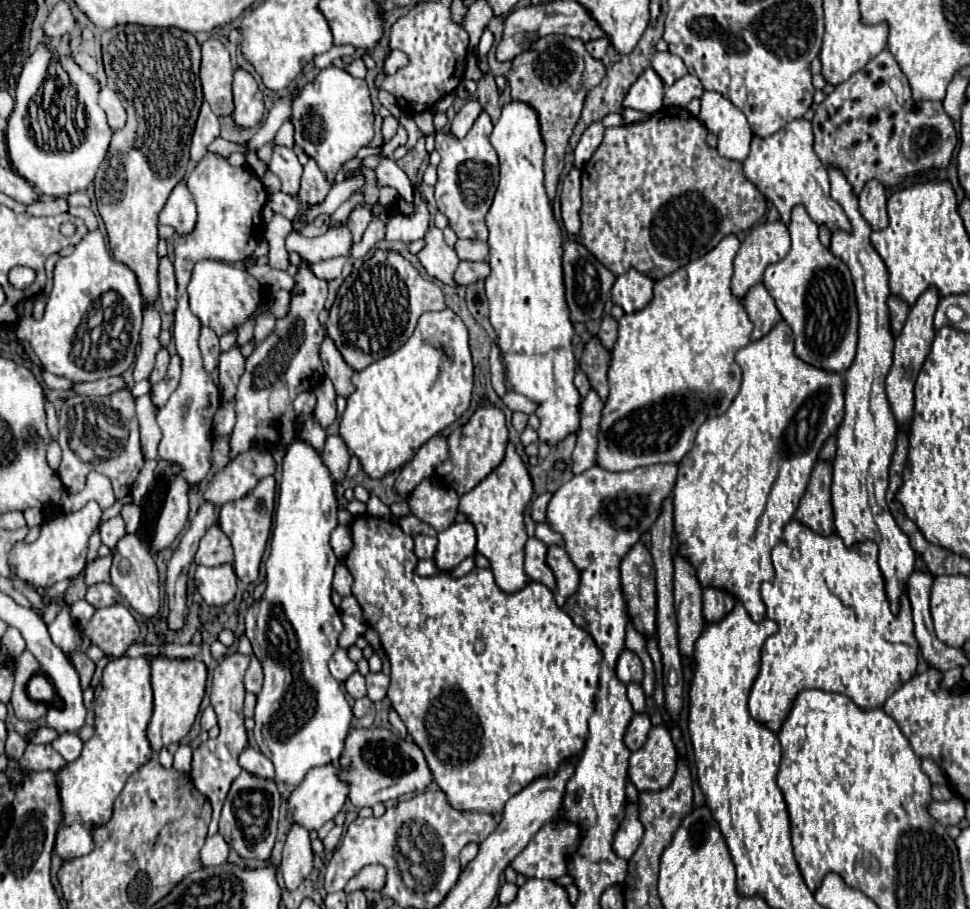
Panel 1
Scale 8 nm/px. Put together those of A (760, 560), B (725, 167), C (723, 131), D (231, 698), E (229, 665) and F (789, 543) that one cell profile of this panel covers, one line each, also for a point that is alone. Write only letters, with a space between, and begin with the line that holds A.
A
B
C
D E
F

